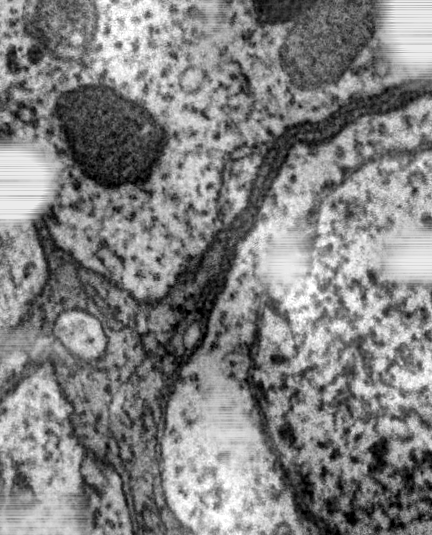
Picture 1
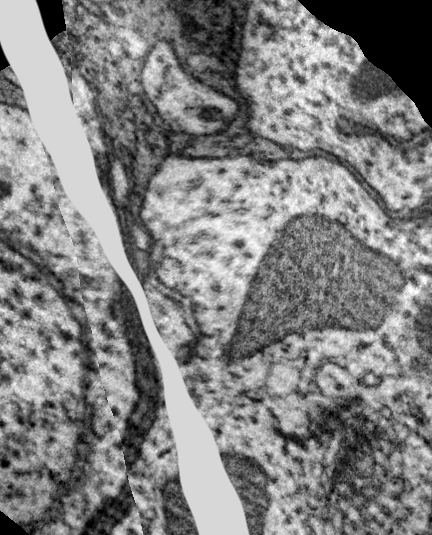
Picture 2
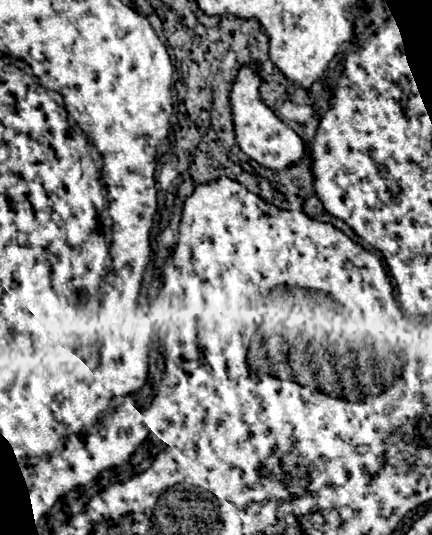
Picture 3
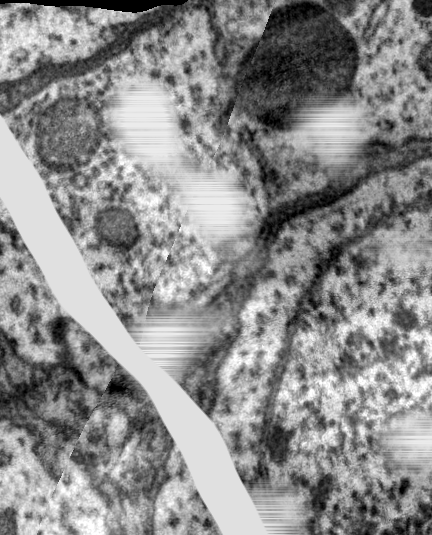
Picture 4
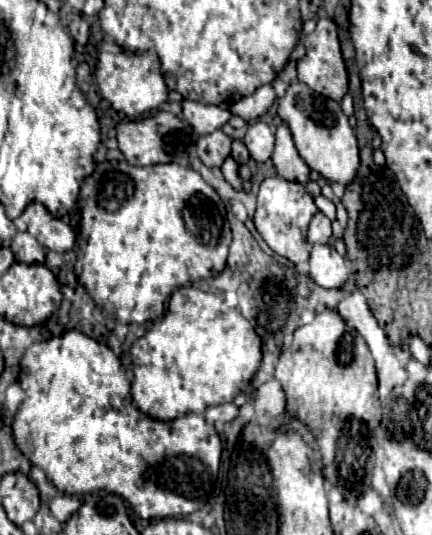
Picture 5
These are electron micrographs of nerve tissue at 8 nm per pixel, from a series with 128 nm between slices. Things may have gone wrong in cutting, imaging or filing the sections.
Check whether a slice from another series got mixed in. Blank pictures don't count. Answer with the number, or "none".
5

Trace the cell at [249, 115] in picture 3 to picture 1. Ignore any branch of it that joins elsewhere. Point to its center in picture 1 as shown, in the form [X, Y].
[81, 334]

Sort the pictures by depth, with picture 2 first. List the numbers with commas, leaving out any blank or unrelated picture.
2, 3, 1, 4

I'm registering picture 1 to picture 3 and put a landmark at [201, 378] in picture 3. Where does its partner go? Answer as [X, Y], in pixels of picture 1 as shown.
[241, 148]

